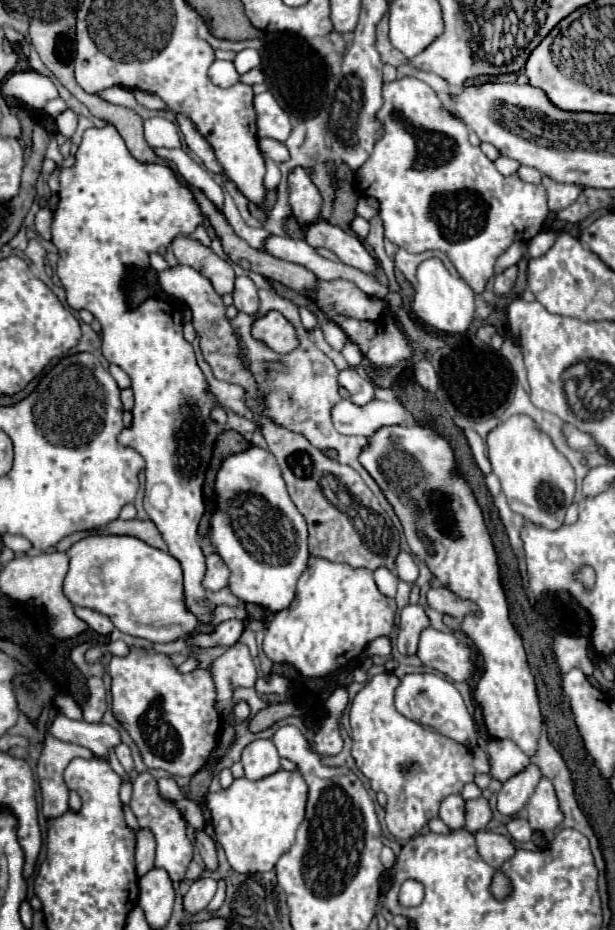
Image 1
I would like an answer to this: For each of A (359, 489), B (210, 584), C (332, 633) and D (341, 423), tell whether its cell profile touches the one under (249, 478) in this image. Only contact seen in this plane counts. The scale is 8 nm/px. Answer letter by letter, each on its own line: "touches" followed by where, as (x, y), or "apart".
A: touches (290, 497)
B: touches (225, 565)
C: touches (296, 588)
D: apart

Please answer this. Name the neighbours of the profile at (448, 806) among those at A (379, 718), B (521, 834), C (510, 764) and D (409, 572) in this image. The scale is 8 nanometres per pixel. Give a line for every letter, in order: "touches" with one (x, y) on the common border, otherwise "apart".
A: touches (444, 799)
B: apart
C: apart
D: apart

